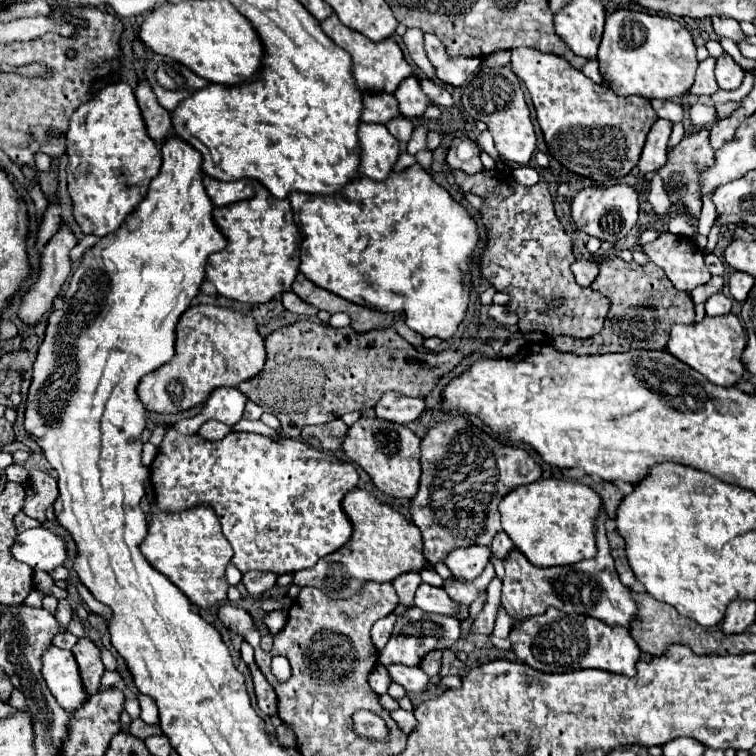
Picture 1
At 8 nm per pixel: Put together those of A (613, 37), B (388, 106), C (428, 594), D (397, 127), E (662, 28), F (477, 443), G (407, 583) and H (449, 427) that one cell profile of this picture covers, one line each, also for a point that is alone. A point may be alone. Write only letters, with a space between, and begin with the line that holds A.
A E
B
C
D
F H
G

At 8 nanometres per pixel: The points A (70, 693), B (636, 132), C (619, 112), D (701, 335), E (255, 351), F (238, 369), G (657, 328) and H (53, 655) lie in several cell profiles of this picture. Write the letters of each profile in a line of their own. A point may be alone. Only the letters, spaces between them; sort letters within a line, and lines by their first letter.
A H
B C
D
E F
G

